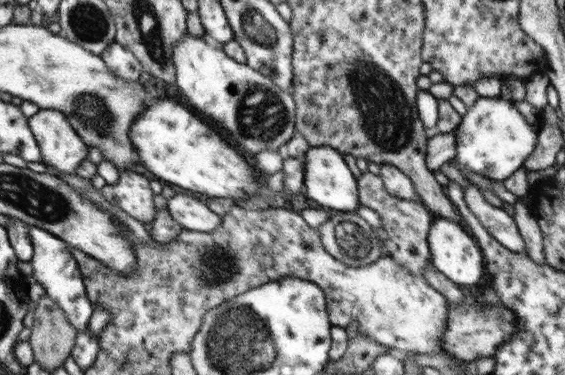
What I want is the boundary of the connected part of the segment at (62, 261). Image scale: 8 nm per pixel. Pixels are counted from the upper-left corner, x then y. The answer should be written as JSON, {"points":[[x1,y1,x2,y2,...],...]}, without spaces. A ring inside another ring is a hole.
{"points":[[29,226,29,232,33,245,33,256,30,260,33,269,32,275,46,290,47,296,65,309,65,314,68,315,77,331,84,331,89,324,93,306,88,300,78,262,71,252,72,248,65,241,58,239,56,235,39,227]]}

